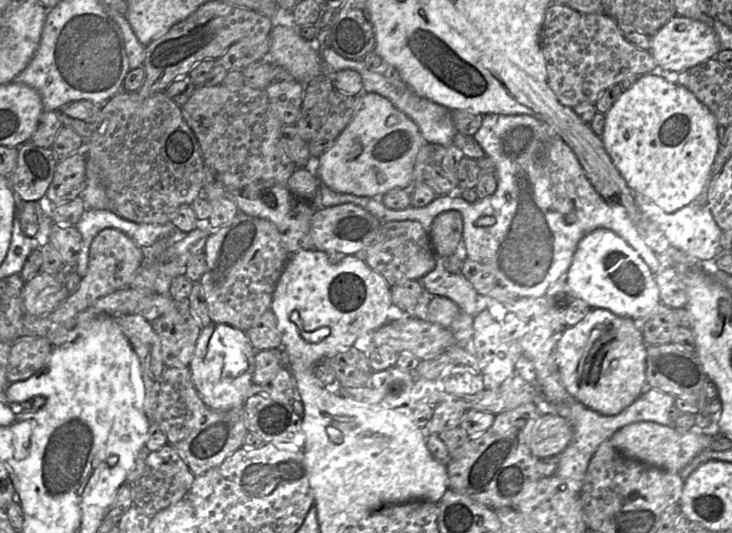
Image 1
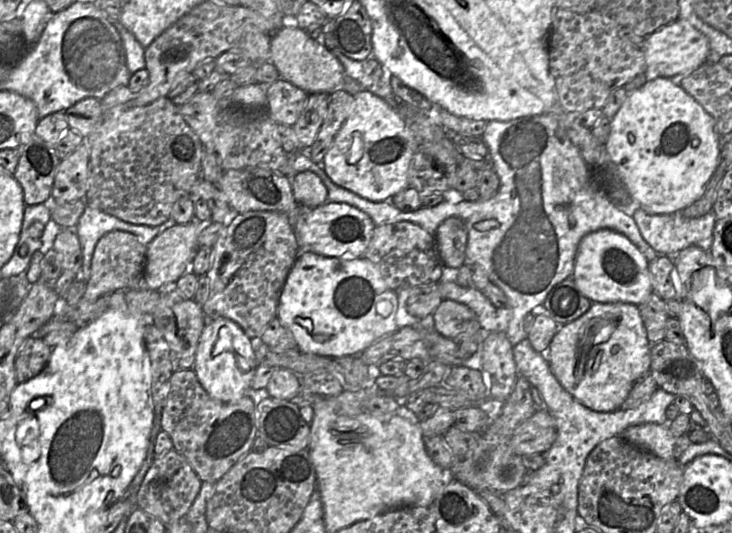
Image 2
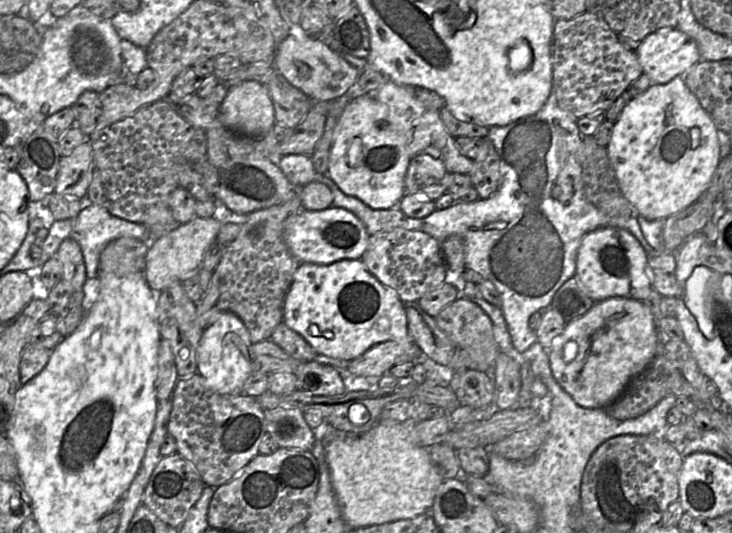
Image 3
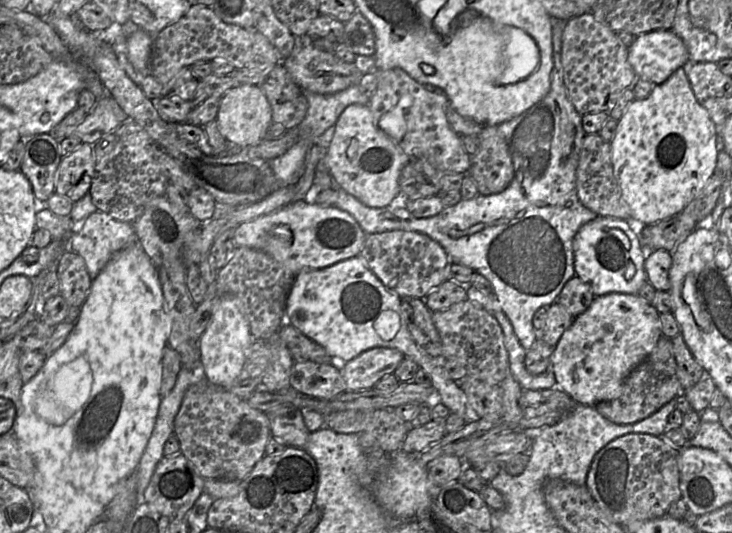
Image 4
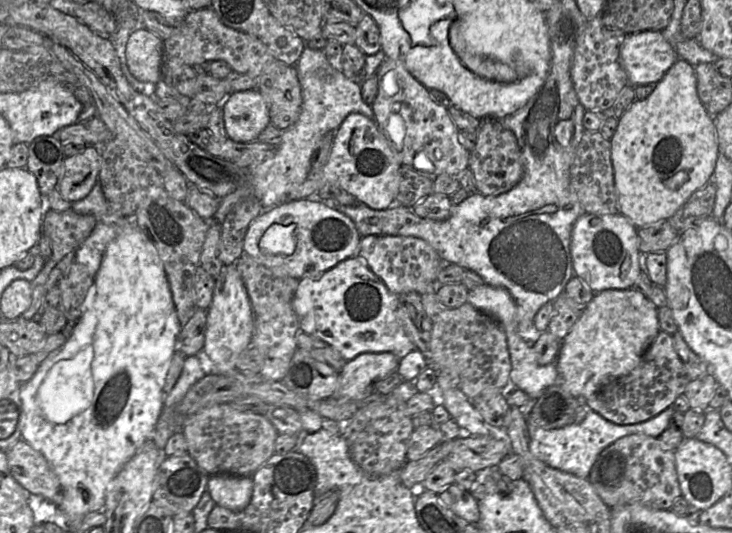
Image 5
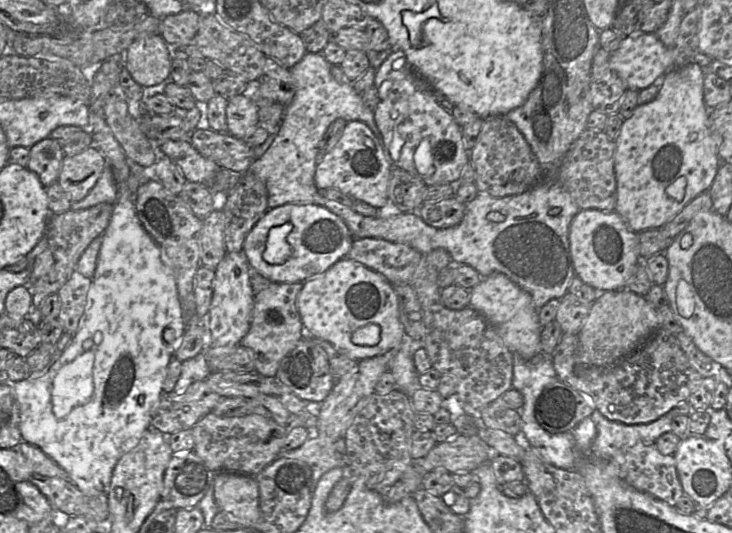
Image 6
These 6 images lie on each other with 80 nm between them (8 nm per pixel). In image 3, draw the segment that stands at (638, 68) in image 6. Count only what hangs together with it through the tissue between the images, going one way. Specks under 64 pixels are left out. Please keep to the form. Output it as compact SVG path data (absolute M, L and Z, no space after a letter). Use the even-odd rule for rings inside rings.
M677 27L649 34L640 41L635 53L644 74L656 84L684 75L701 61L695 40Z

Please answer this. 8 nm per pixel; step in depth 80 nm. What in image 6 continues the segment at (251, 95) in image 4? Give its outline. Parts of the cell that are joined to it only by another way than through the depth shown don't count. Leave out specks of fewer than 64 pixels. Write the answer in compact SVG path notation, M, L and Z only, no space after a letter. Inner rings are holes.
M245 94L229 98L226 120L227 132L232 136L245 138L251 135L260 124L254 100Z

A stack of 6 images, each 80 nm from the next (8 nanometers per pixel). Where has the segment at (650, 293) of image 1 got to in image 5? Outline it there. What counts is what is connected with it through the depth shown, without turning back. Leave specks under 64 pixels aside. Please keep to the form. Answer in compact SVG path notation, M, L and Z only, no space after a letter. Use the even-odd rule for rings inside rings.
M582 214L573 226L571 256L574 275L595 293L630 289L642 271L638 229L622 214Z

